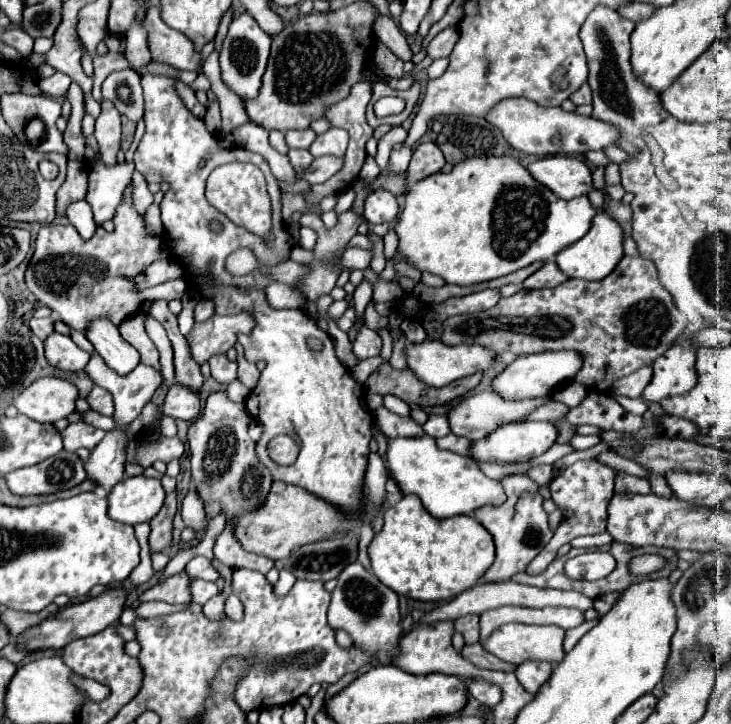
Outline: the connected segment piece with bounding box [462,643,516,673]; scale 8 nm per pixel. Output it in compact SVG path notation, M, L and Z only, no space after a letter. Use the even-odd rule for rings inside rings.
M474 643L474 645L466 645L462 649L462 655L472 661L478 669L490 669L490 671L506 671L506 673L514 673L516 671L516 665L510 665L502 659L498 659L496 655L488 653L480 643Z

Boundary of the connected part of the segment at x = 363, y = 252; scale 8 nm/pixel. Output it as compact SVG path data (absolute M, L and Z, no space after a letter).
M348 247L344 251L344 269L366 269L372 261L374 253L360 247Z

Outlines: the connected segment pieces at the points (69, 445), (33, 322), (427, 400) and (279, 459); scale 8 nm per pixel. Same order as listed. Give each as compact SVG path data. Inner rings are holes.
M84 421L80 423L70 423L64 431L62 431L62 437L64 437L64 449L66 451L76 451L80 447L86 447L86 449L94 449L102 439L104 439L106 431L100 431Z
M48 317L48 319L30 319L30 329L32 329L32 333L34 333L38 339L44 341L44 339L54 331L52 323L54 323L52 317Z
M390 363L380 365L366 381L366 389L370 393L378 393L378 395L394 395L402 401L406 401L408 405L416 403L420 407L434 407L434 405L444 405L450 403L452 399L472 391L482 379L482 373L474 373L470 377L458 379L446 387L434 389L428 387L420 381L416 381L416 377L412 377L410 369L404 371L396 371L390 367Z
M274 437L272 443L268 443L268 455L274 457L276 463L290 465L296 461L296 443L290 437Z

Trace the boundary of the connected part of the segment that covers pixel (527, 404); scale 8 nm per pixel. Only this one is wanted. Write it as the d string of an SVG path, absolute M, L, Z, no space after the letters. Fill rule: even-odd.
M488 389L488 391L482 391L482 393L476 393L476 395L466 397L464 401L460 401L460 403L448 413L450 429L452 429L454 435L462 435L462 437L468 437L470 441L476 441L476 439L486 437L492 429L496 429L496 427L500 427L500 425L504 425L504 423L518 421L520 417L528 415L534 407L544 405L546 401L550 401L550 397L532 399L532 401L504 401L502 397L496 397L496 393L492 393L492 391Z

